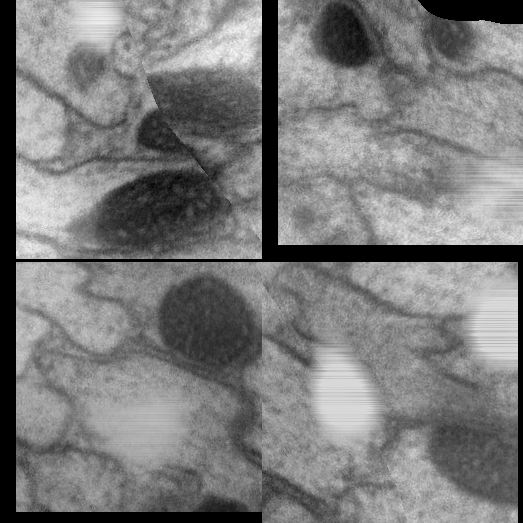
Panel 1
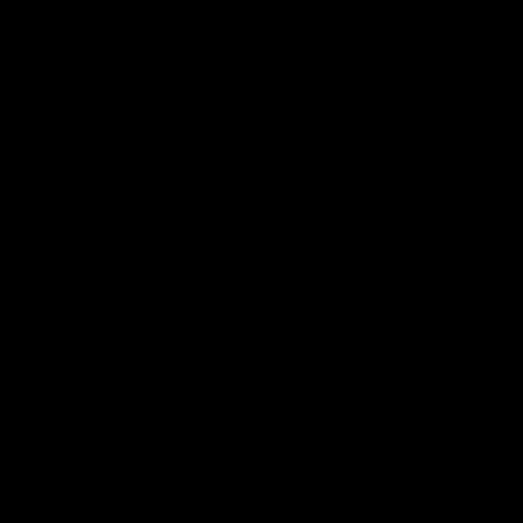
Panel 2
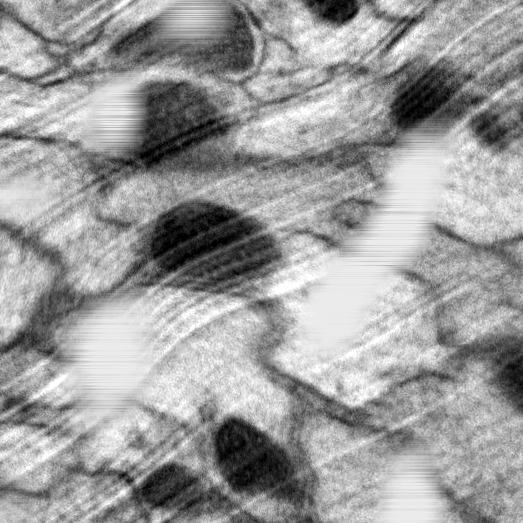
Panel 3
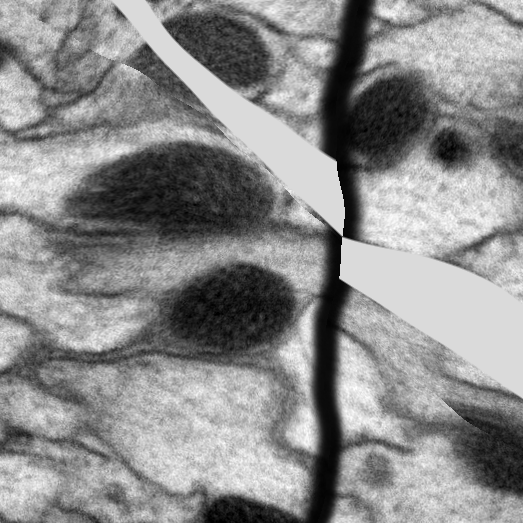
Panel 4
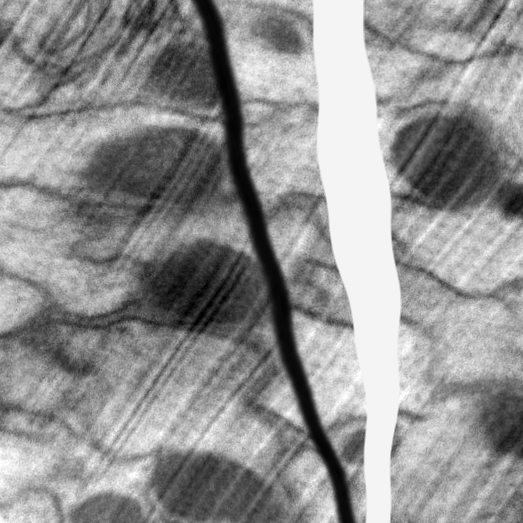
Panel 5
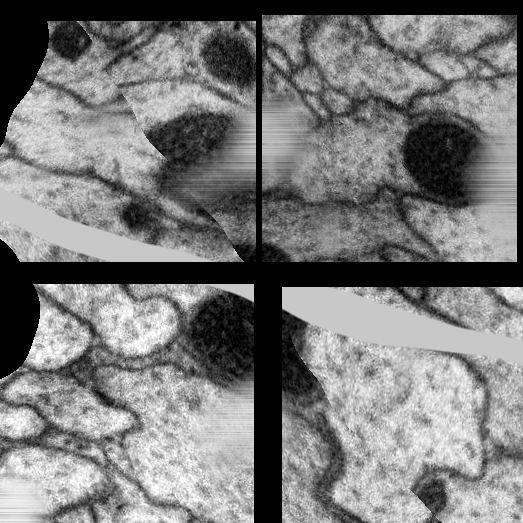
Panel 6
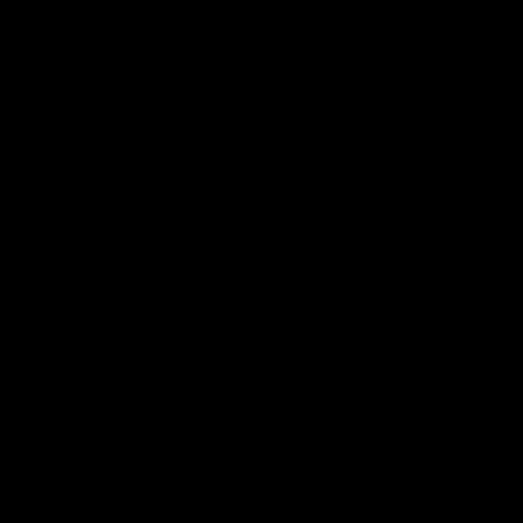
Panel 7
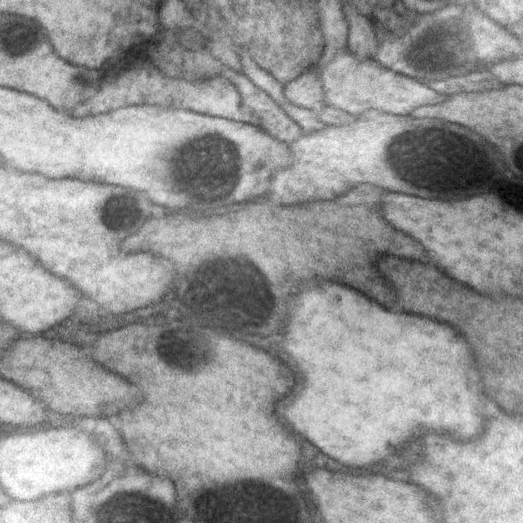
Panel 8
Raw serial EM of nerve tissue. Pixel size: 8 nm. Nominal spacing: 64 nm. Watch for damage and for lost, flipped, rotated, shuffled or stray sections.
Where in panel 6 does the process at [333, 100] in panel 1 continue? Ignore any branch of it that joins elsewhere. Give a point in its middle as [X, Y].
[349, 56]

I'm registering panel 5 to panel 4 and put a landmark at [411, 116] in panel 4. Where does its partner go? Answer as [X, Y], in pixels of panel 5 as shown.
[468, 162]

